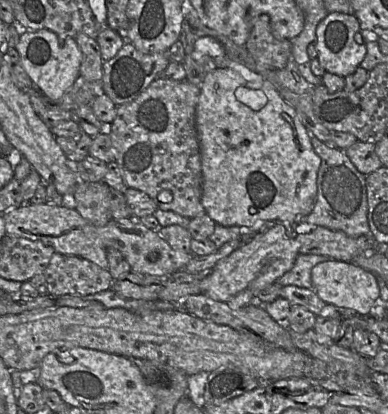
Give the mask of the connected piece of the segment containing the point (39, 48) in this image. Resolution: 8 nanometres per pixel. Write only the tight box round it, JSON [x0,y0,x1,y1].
[16,30,82,99]

